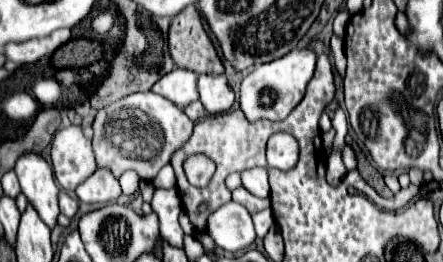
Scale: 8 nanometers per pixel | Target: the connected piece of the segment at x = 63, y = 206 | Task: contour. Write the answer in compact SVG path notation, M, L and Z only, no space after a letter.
M60 190L58 200L60 200L60 212L62 212L64 216L72 218L72 216L76 214L76 210L78 210L78 202L76 202L74 198L70 198L70 196L68 196L64 190Z

